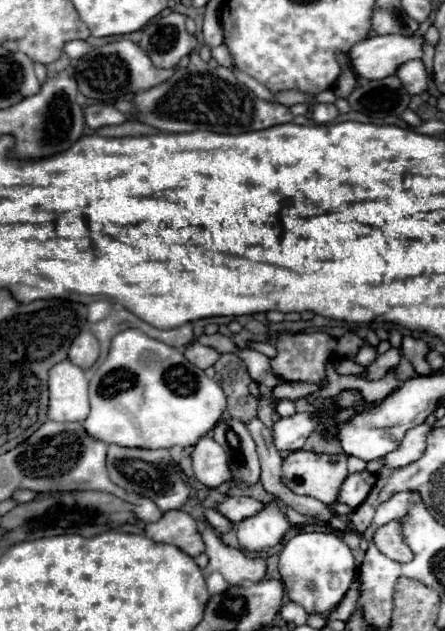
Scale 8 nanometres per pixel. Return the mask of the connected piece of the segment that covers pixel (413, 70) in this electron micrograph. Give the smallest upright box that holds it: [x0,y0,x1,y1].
[396,59,426,93]

